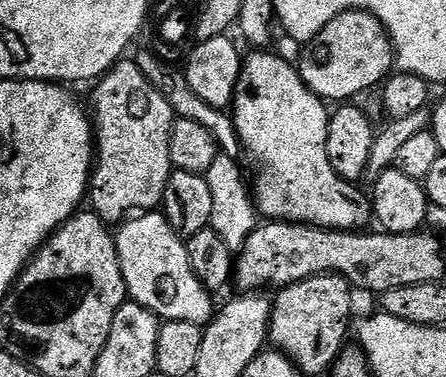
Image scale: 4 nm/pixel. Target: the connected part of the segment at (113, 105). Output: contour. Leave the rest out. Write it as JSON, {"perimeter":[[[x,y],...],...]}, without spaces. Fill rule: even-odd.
{"perimeter":[[[121,61],[116,64],[115,68],[103,76],[95,84],[96,92],[92,95],[92,107],[94,112],[94,127],[98,132],[98,162],[95,164],[90,180],[90,207],[96,212],[96,216],[109,225],[119,225],[124,222],[125,218],[131,216],[133,213],[147,213],[155,211],[163,204],[164,195],[168,192],[168,183],[172,180],[173,165],[172,165],[172,125],[174,116],[172,114],[172,107],[166,101],[166,97],[162,97],[162,93],[152,84],[144,74],[140,72],[139,62]]]}

